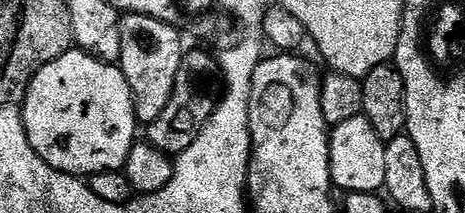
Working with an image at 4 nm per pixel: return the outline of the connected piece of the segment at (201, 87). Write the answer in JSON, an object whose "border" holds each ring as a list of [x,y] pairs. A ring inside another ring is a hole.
{"border":[[[186,51],[182,55],[179,74],[175,78],[171,102],[167,102],[163,114],[159,114],[159,118],[147,126],[148,143],[170,158],[180,156],[187,150],[187,146],[191,146],[191,142],[195,142],[197,133],[204,128],[217,105],[221,103],[222,95],[223,81],[218,57],[208,56],[205,52]]]}

